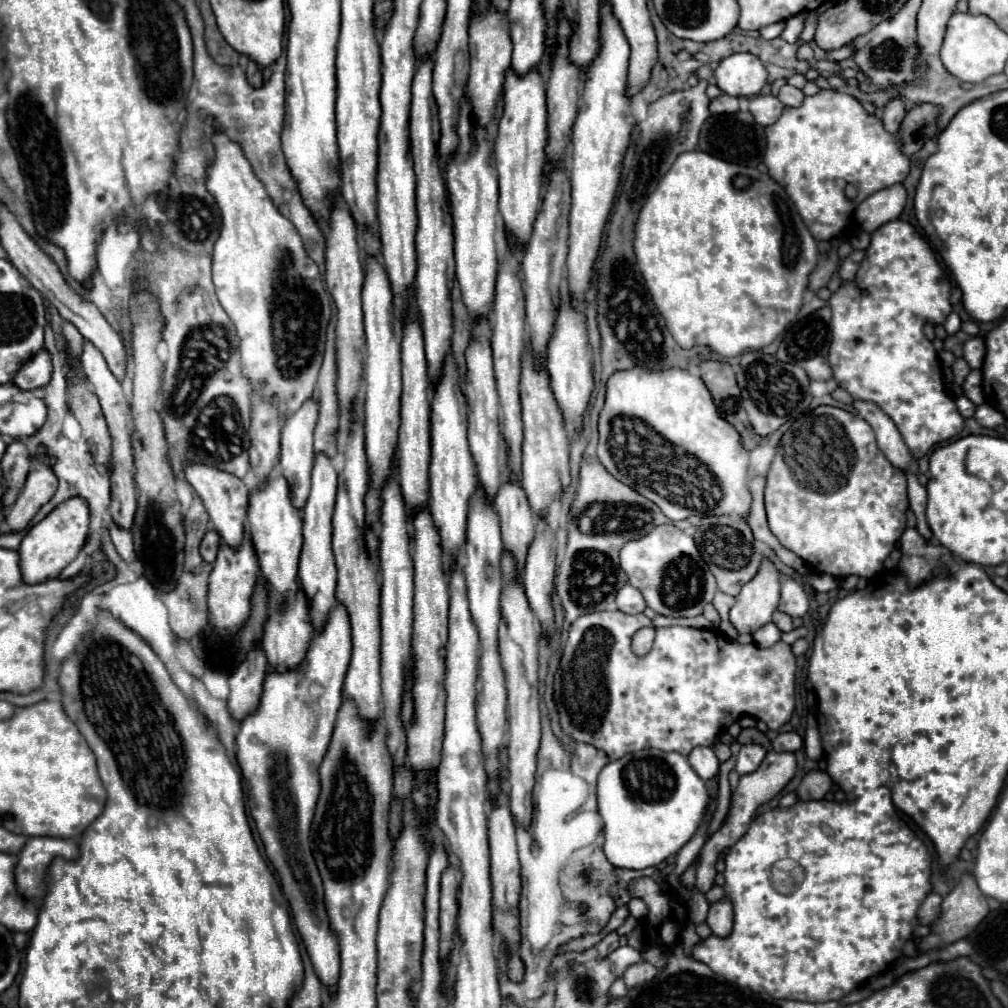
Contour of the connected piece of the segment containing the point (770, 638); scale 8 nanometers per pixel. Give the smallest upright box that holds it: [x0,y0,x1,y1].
[752,622,782,648]

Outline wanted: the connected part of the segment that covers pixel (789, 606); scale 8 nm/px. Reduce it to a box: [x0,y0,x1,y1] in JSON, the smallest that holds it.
[778,578,808,618]

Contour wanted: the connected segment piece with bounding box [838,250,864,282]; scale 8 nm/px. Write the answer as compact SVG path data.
M856 250L856 252L852 252L850 256L846 256L846 258L842 260L842 264L840 264L840 268L838 268L838 276L842 278L842 282L854 280L856 270L858 270L858 264L860 264L862 258L864 258L864 252Z

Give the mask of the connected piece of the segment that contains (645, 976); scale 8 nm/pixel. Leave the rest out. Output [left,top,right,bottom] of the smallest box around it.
[624,962,656,988]

